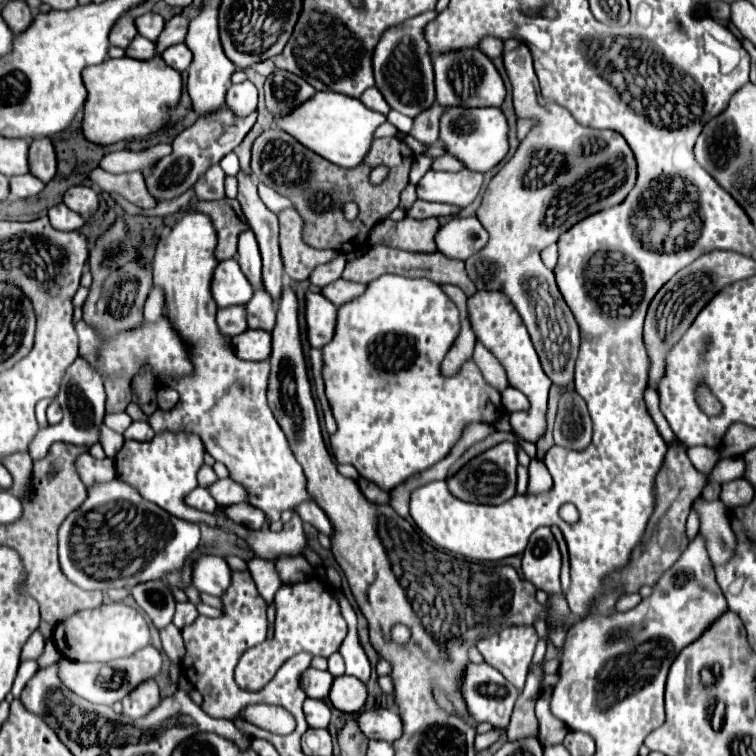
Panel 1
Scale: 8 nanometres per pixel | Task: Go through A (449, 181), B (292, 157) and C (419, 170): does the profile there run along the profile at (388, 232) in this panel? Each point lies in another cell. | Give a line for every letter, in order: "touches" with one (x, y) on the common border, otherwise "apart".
A: apart
B: touches (371, 229)
C: apart

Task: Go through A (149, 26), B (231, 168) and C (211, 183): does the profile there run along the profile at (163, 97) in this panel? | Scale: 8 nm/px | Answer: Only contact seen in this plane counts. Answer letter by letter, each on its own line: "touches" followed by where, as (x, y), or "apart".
A: touches (161, 32)
B: apart
C: apart

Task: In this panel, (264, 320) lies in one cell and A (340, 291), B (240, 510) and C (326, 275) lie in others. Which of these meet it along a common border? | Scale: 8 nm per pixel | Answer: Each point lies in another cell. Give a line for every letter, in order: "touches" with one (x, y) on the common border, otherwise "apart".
A: apart
B: apart
C: apart

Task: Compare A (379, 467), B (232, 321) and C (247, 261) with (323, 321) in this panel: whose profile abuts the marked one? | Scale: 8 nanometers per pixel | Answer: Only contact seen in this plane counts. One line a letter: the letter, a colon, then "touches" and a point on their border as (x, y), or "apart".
A: touches (335, 329)
B: apart
C: apart

